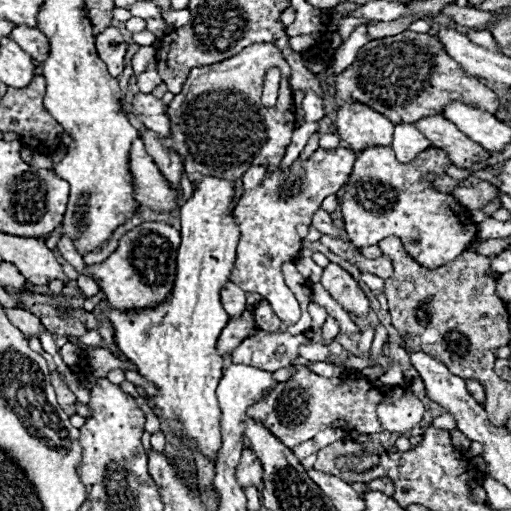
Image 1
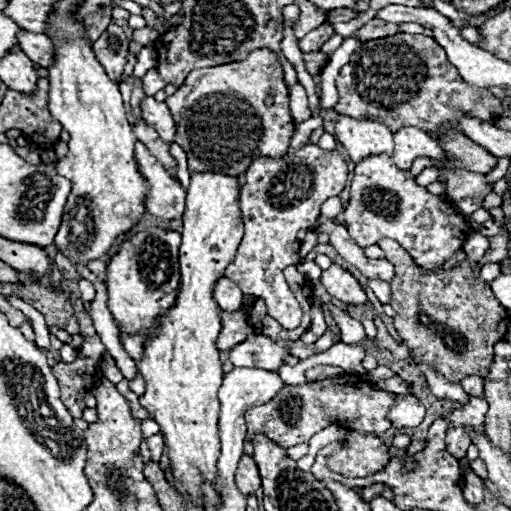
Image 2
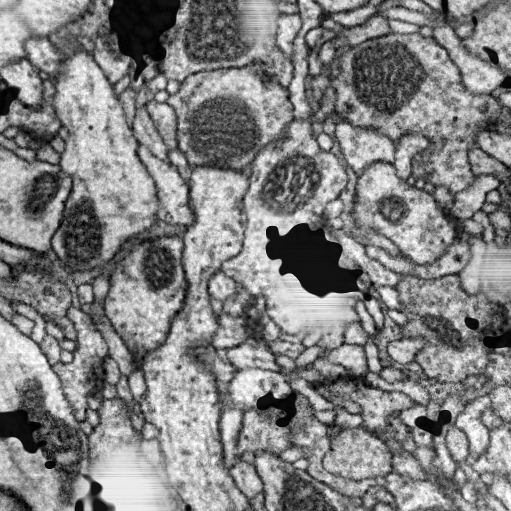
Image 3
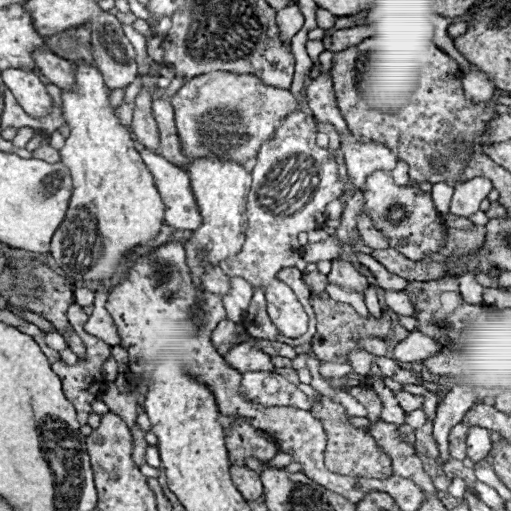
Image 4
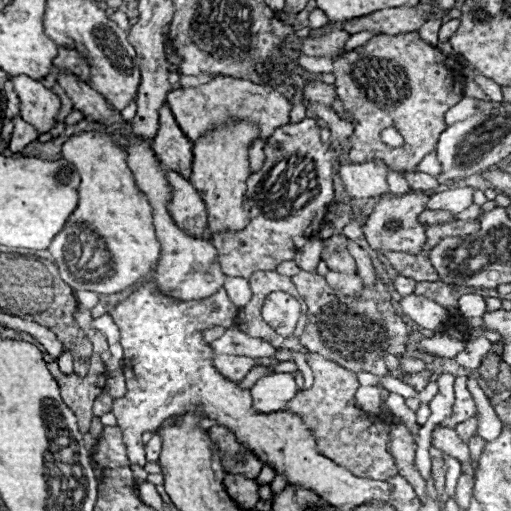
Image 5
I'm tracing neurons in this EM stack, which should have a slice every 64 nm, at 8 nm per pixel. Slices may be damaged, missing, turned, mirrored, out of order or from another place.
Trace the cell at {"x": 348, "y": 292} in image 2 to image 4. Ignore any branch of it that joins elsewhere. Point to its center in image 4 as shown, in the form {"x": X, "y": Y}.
{"x": 344, "y": 274}

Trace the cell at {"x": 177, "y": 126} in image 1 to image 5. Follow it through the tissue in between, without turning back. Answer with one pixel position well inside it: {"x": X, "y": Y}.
{"x": 198, "y": 109}

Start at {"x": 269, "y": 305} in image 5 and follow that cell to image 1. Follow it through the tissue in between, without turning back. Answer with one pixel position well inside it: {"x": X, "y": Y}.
{"x": 274, "y": 204}

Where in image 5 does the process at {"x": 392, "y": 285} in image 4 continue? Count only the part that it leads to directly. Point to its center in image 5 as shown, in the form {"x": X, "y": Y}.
{"x": 405, "y": 286}

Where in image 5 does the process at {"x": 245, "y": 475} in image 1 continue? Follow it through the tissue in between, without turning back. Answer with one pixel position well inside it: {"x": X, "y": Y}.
{"x": 245, "y": 492}

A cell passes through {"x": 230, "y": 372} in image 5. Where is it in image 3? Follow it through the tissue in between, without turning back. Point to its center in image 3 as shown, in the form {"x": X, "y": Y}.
{"x": 254, "y": 354}

